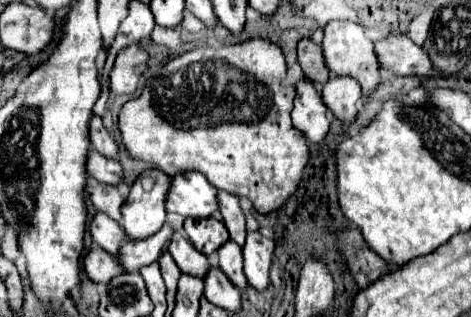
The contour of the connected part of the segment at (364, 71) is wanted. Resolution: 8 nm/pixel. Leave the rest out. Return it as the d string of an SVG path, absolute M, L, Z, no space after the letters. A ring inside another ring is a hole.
M331 21L324 28L323 53L325 53L325 63L327 67L337 73L337 75L351 75L355 79L359 79L359 83L363 85L363 93L371 93L377 83L379 83L379 65L375 61L375 53L373 53L373 43L367 37L355 37L349 33L353 31L363 31L359 25L357 27L349 27L353 23L349 21ZM355 47L355 51L359 51L357 55L349 55L347 51Z

